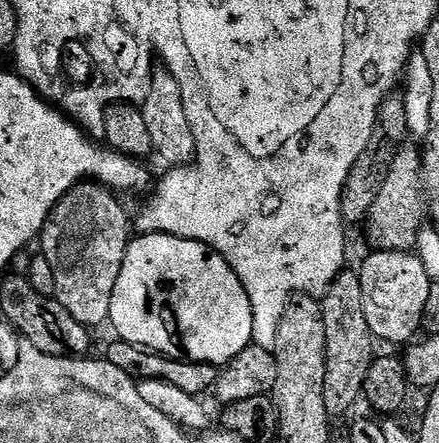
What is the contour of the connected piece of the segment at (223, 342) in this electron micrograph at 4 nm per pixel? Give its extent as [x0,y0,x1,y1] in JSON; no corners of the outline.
[108,234,252,365]

